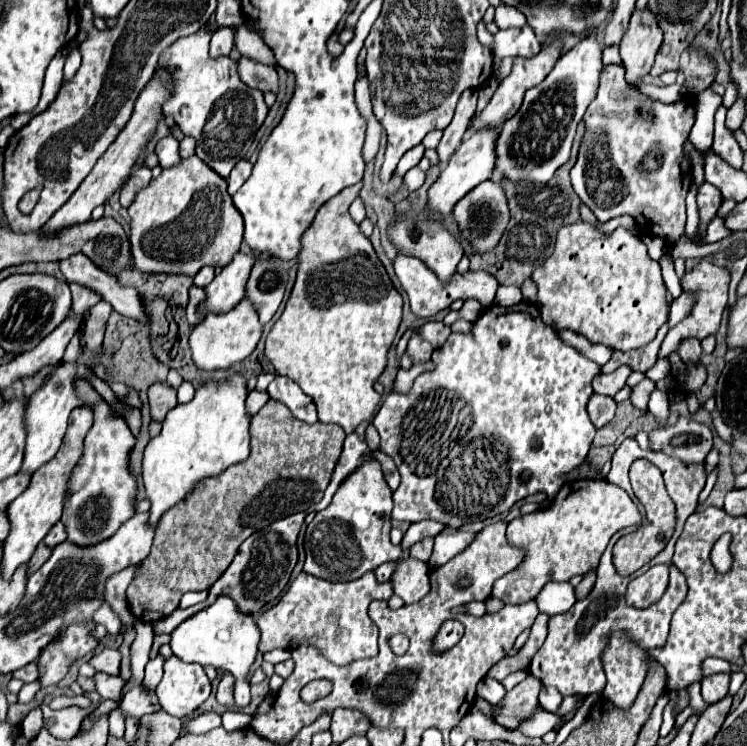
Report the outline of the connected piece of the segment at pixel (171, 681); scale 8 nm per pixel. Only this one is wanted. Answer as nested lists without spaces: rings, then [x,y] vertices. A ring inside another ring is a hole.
[[[172,655],[163,665],[162,681],[156,687],[164,711],[184,719],[196,711],[211,693],[211,681],[198,663],[185,663]]]

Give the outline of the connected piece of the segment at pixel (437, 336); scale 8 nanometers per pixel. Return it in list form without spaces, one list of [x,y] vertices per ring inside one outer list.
[[[428,321],[420,327],[420,337],[424,337],[430,343],[434,343],[434,347],[440,347],[442,343],[445,343],[450,334],[451,328],[444,325],[442,321]]]

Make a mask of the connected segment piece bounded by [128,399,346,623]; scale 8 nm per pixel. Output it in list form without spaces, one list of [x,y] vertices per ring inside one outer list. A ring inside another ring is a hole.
[[[270,399],[252,417],[250,457],[232,465],[220,477],[200,481],[194,493],[164,513],[156,525],[152,551],[128,587],[128,605],[136,619],[142,617],[142,621],[152,623],[170,615],[184,593],[210,589],[232,563],[244,539],[276,519],[318,503],[330,483],[344,437],[340,425],[302,423],[292,417],[284,403]]]

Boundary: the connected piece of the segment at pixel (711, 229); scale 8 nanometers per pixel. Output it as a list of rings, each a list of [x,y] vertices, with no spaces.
[[[714,217],[706,229],[706,237],[704,237],[704,243],[714,243],[714,241],[720,241],[731,234],[730,230],[724,225],[724,219],[722,217]]]

